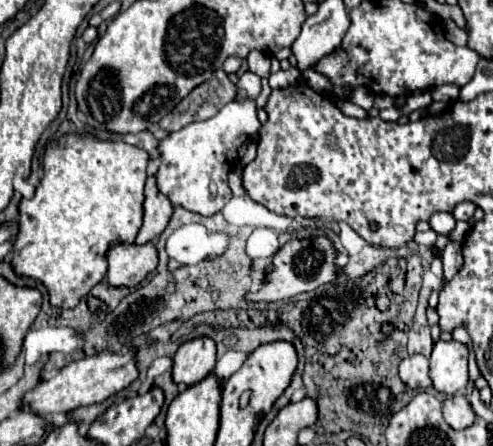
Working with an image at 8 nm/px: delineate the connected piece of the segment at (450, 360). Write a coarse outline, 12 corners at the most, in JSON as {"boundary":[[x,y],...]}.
{"boundary":[[438,340],[430,378],[442,394],[468,384],[468,346]]}

